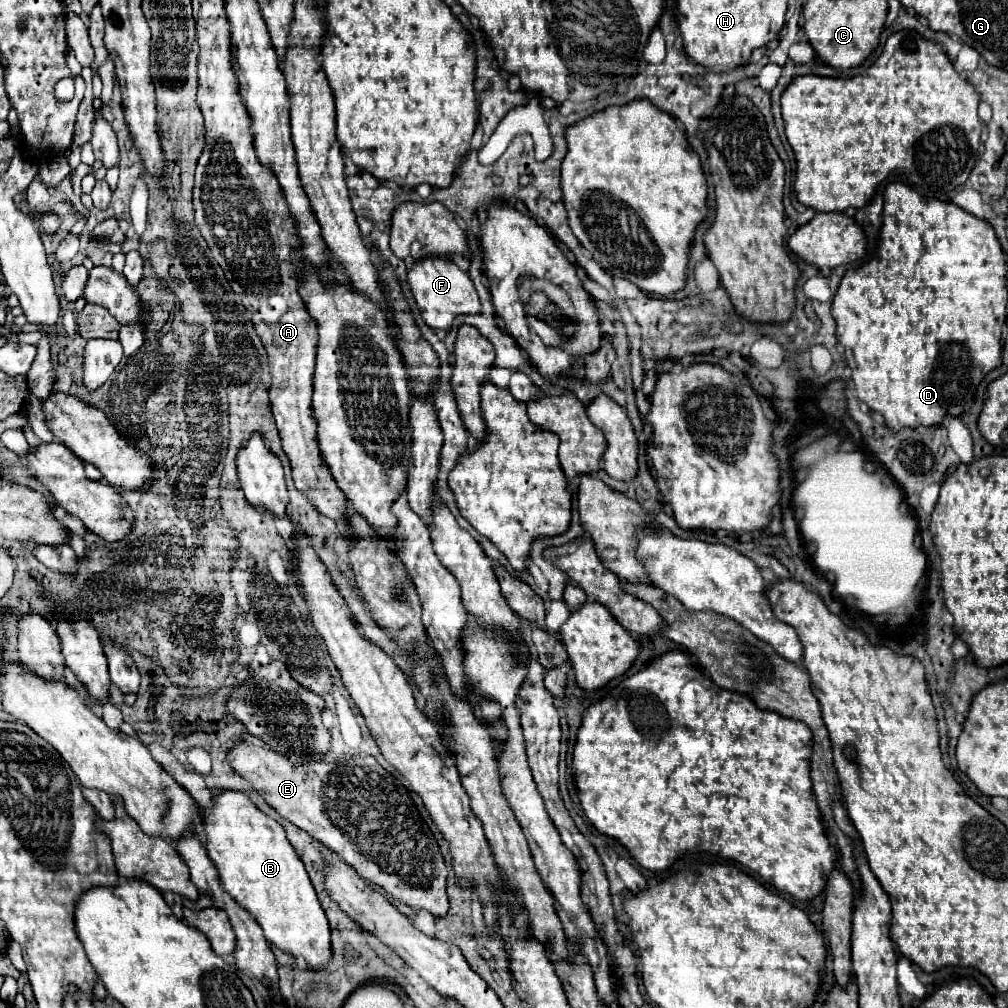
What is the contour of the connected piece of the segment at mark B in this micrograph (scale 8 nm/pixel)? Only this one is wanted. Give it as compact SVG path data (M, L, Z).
M231 789L219 791L211 799L211 803L213 803L211 809L201 809L203 811L203 833L207 837L209 857L213 859L219 871L225 891L229 891L231 897L255 917L255 921L265 931L265 939L269 941L269 945L275 945L293 957L303 957L307 967L325 967L331 961L329 923L315 895L315 889L309 881L309 875L299 855L295 853L293 845L289 843L283 827L269 815L261 813L255 807L255 803L241 791L231 791Z

